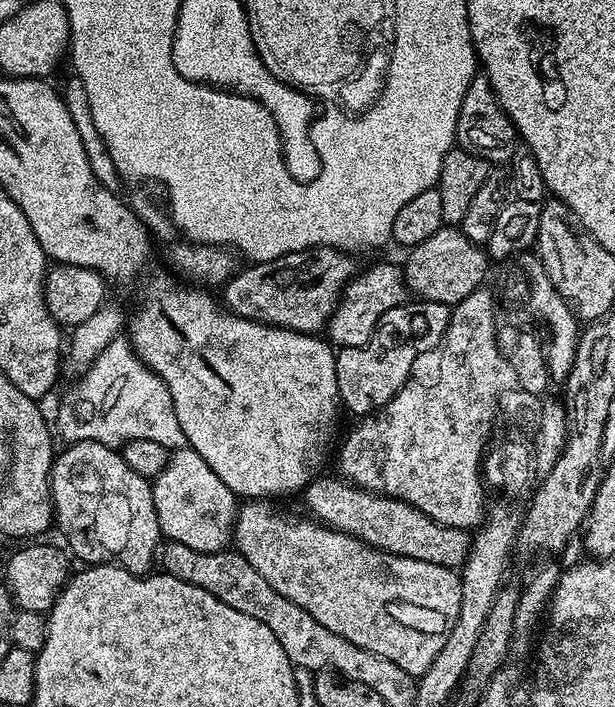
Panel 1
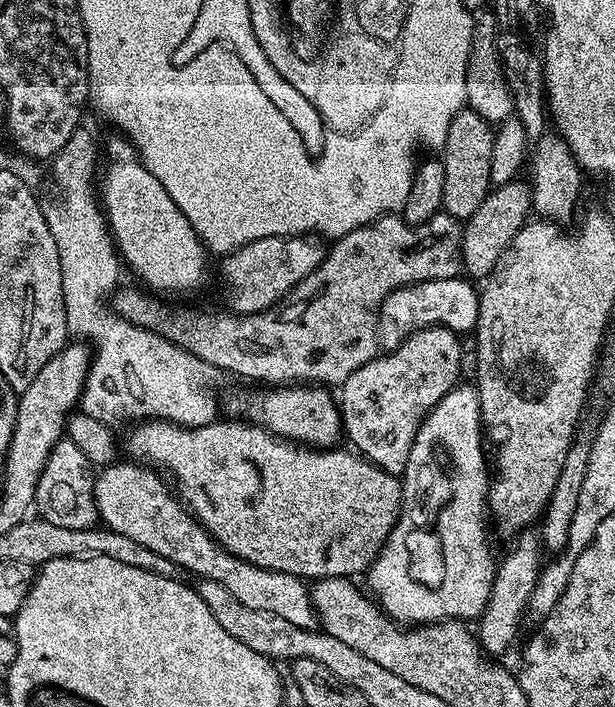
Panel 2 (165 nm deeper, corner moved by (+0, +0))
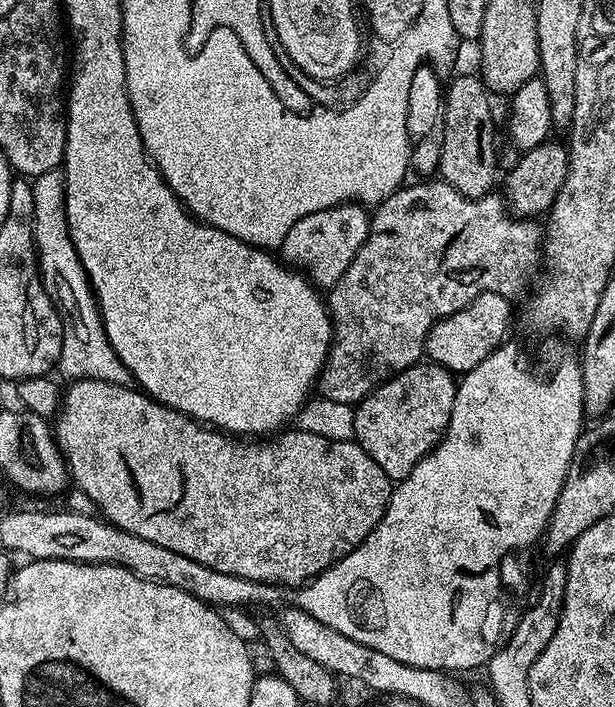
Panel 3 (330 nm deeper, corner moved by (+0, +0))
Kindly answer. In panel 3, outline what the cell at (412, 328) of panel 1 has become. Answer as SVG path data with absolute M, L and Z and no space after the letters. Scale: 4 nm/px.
M421 362L402 370L396 376L391 376L382 382L365 400L355 405L354 439L393 482L404 480L422 462L422 458L444 437L444 432L450 422L450 410L454 410L454 394L458 380L453 373L435 362Z

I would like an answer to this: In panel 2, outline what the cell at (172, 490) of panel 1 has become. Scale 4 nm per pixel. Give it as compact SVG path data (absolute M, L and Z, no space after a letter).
M140 462L127 463L110 464L95 473L92 489L96 515L103 527L154 550L155 554L176 563L185 573L193 572L200 580L222 582L222 586L226 586L226 590L230 590L230 594L234 594L234 598L250 610L278 614L278 618L286 618L286 622L294 626L317 627L318 617L312 604L312 594L301 577L266 570L230 554L196 521L159 471Z

